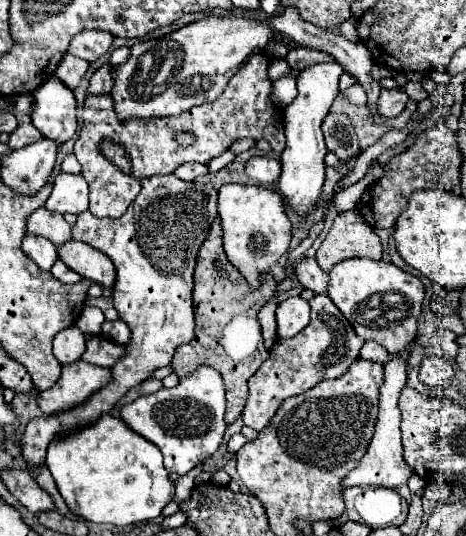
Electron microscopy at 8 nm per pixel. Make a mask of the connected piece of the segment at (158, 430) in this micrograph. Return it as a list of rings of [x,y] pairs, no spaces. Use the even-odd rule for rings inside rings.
[[[200,366],[200,370],[180,380],[176,388],[162,388],[156,394],[140,396],[134,402],[124,404],[120,418],[130,430],[160,448],[168,472],[184,476],[218,450],[226,430],[224,410],[226,400],[220,374],[208,366]]]

